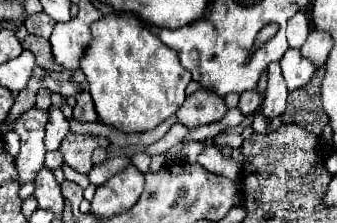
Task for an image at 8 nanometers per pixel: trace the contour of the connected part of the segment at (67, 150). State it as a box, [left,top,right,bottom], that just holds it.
[59,132,111,174]

